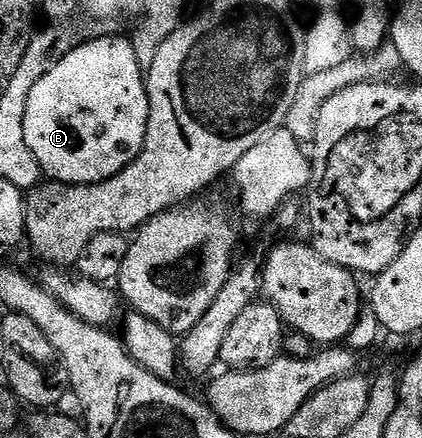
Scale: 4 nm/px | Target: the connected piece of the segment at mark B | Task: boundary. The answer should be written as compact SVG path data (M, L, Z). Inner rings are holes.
M103 36L96 40L86 40L83 44L78 44L69 49L64 56L60 57L50 67L48 72L37 79L35 86L29 91L27 106L25 107L25 117L23 118L23 134L31 154L39 162L42 173L46 177L62 184L98 184L100 180L109 180L113 176L119 175L128 164L141 152L141 147L147 134L147 118L149 117L149 103L147 102L147 90L145 89L145 77L143 75L143 64L137 61L137 52L128 44L128 39Z

